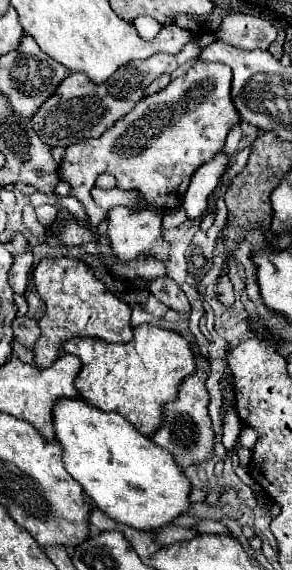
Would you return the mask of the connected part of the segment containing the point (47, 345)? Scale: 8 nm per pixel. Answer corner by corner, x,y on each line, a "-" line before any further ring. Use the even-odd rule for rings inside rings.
45,258
35,266
33,272
35,286
41,298
47,304
47,312
39,320
41,338
35,342
35,364
39,368
51,366
61,356
61,344
75,338
103,338
107,342
131,342
133,326
131,326
131,308
117,300
103,282
99,282
91,268
73,258

